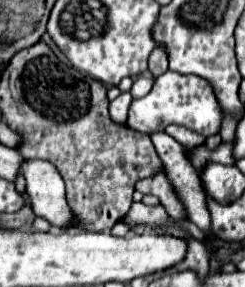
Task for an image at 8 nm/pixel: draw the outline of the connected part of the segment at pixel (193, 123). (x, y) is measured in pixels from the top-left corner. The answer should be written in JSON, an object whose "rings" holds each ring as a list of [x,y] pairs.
{"rings":[[[166,71],[164,75],[156,77],[154,87],[146,97],[132,101],[130,113],[128,113],[128,125],[140,133],[150,135],[150,133],[156,133],[158,129],[164,131],[166,125],[170,123],[178,123],[200,133],[202,137],[210,137],[220,133],[224,117],[226,117],[226,111],[220,109],[210,81],[194,75]]]}

